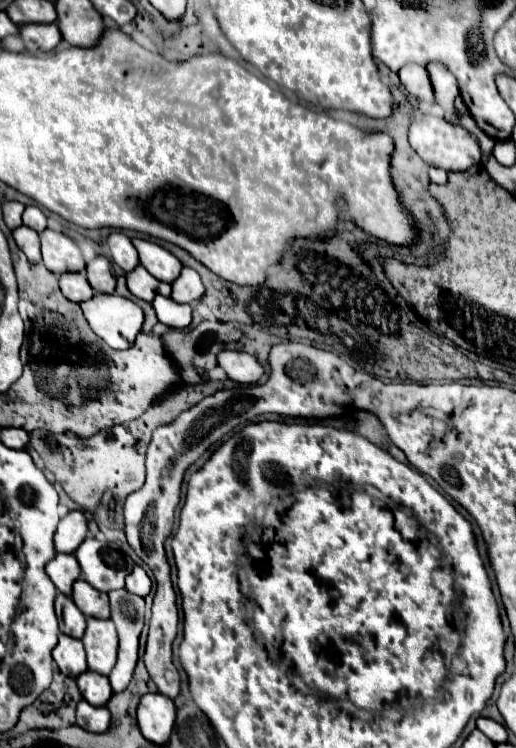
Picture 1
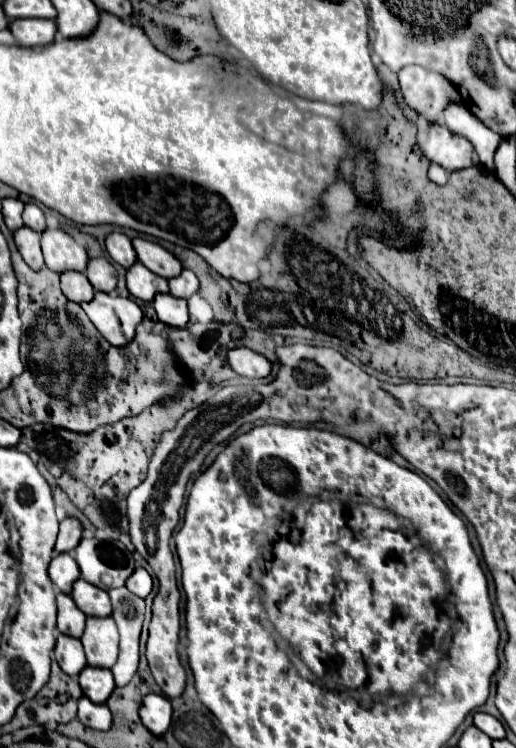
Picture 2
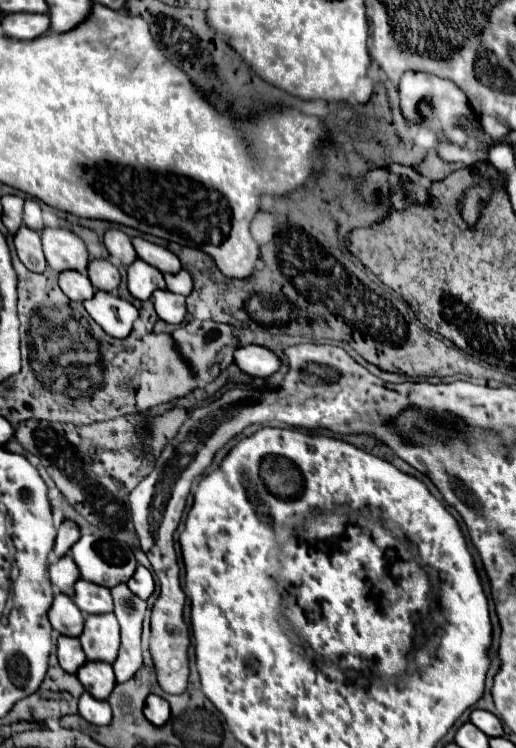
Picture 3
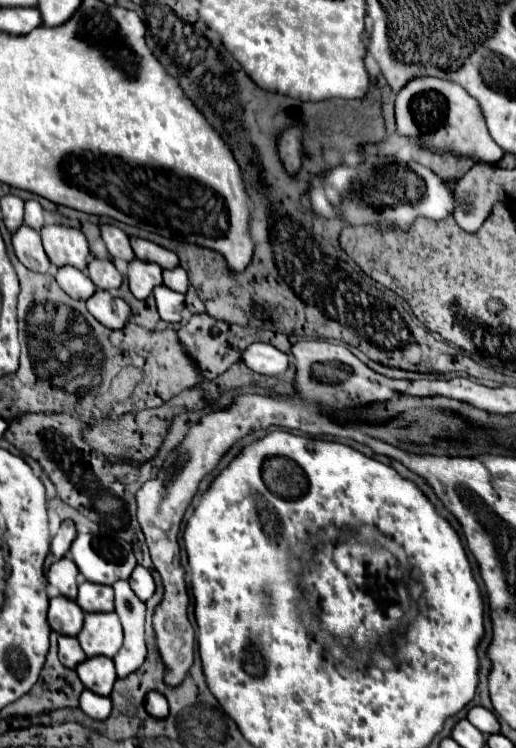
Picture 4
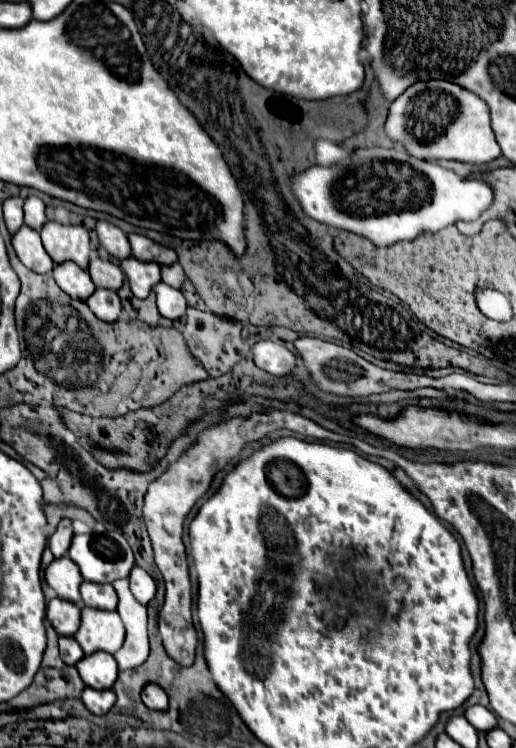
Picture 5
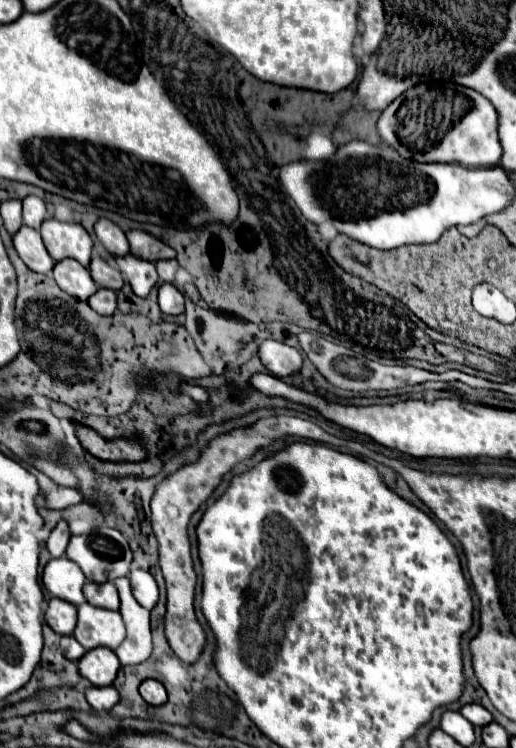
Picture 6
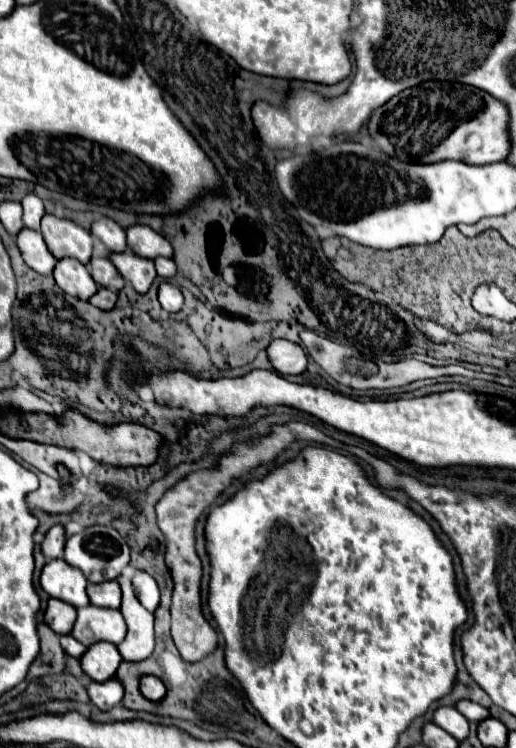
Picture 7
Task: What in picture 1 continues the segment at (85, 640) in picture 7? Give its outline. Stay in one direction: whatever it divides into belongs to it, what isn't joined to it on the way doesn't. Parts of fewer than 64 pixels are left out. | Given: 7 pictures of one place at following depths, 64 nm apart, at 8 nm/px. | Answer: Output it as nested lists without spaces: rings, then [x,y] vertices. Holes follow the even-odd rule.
[[[88,618],[82,644],[86,648],[88,668],[100,674],[110,674],[110,670],[116,664],[116,652],[118,652],[118,634],[112,620]]]

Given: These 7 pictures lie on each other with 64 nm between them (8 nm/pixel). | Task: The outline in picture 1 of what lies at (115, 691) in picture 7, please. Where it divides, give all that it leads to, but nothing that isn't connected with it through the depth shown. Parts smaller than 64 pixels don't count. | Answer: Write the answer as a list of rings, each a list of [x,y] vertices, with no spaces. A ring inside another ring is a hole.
[[[80,700],[76,710],[76,724],[90,732],[106,732],[110,726],[110,712],[106,706],[92,706],[86,700]]]

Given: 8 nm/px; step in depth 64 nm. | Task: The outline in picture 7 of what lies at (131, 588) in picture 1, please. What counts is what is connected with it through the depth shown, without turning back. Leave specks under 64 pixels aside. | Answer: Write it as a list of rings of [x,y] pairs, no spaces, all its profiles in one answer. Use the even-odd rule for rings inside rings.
[[[136,572],[132,582],[134,582],[134,592],[136,592],[140,604],[146,610],[154,612],[158,608],[158,604],[160,604],[160,590],[158,590],[154,578],[148,576],[146,572]]]

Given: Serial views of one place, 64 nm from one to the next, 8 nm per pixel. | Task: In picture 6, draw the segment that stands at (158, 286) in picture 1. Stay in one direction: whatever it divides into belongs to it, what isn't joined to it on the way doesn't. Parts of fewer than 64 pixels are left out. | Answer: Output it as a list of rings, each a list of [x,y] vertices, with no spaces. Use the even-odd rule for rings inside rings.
[[[126,254],[126,256],[116,256],[114,262],[122,272],[122,278],[132,286],[136,296],[142,296],[142,298],[148,296],[152,286],[158,282],[156,266],[148,260],[140,260],[134,254]]]

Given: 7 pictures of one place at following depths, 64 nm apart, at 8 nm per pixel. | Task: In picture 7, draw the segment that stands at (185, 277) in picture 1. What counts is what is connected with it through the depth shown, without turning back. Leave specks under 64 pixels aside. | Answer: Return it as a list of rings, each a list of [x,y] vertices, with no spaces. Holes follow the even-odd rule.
[[[156,258],[156,272],[162,278],[172,278],[176,274],[176,264],[172,258]]]

